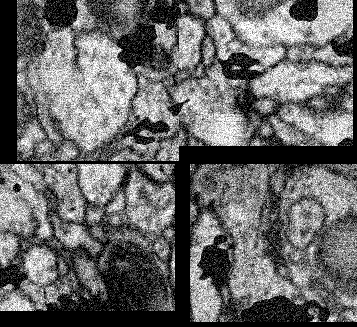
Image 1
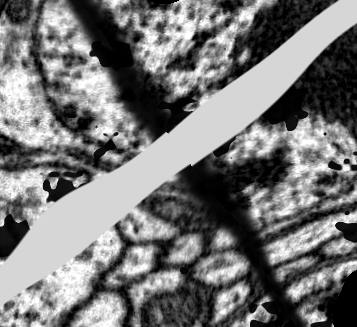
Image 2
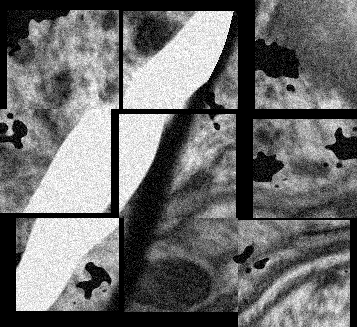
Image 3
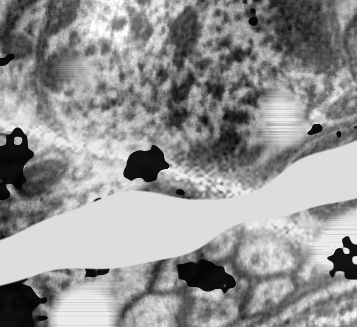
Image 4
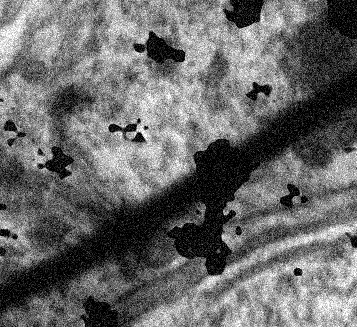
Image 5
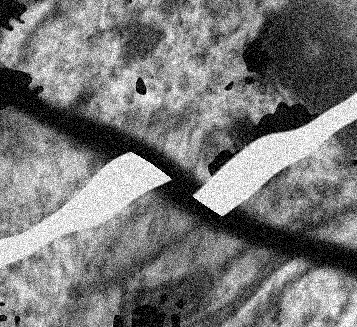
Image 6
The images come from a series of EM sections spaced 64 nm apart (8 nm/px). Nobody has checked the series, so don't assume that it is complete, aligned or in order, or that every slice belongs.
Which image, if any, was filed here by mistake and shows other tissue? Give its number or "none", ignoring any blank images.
1

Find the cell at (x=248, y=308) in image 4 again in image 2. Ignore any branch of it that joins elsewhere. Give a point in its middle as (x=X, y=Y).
(x=223, y=304)

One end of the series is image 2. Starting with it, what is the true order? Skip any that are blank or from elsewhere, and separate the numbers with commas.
2, 6, 3, 5, 4

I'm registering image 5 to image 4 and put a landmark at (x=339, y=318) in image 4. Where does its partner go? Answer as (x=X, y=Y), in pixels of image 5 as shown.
(x=306, y=268)

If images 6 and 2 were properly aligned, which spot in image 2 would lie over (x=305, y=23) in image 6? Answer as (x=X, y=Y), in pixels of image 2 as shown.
(x=297, y=14)

